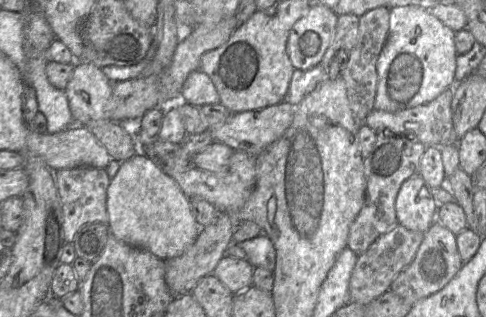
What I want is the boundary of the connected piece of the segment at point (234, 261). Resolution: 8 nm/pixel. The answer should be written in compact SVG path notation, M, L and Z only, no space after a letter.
M225 255L218 262L213 274L235 294L253 285L254 268L248 260Z

